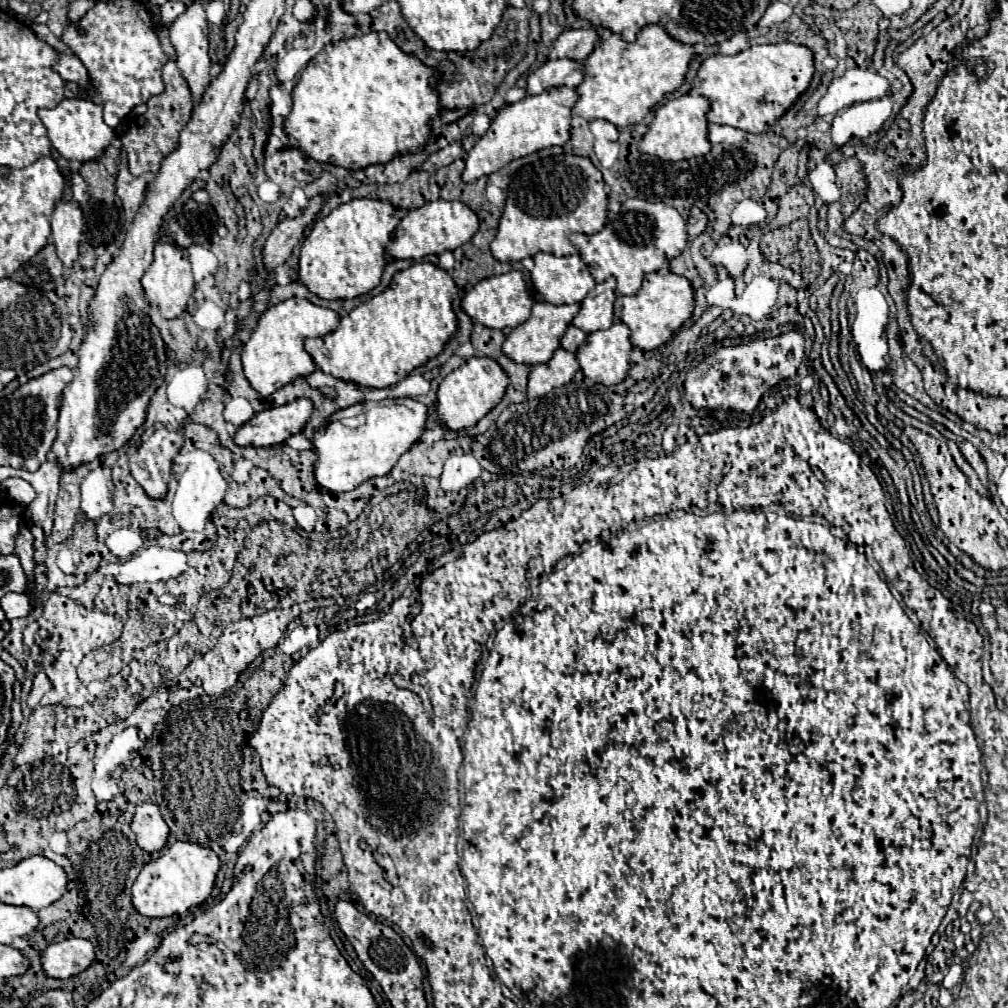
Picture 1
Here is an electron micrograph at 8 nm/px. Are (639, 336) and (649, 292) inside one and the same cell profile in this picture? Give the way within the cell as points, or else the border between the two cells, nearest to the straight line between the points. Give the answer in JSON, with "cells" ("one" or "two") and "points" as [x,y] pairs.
{"cells":"one","points":[[642,323]]}

